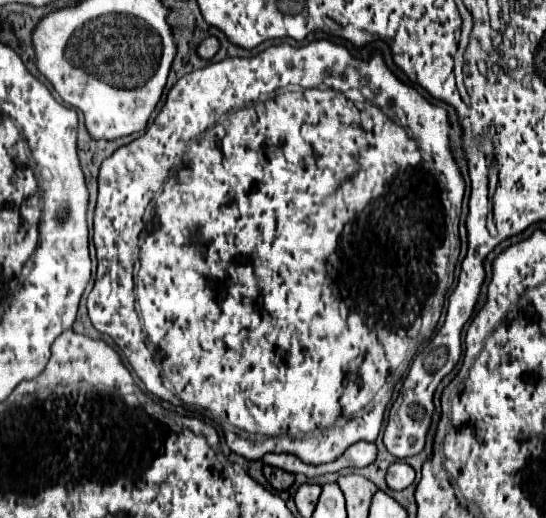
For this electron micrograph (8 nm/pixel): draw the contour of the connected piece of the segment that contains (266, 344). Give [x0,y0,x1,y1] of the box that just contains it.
[88,40,464,464]

